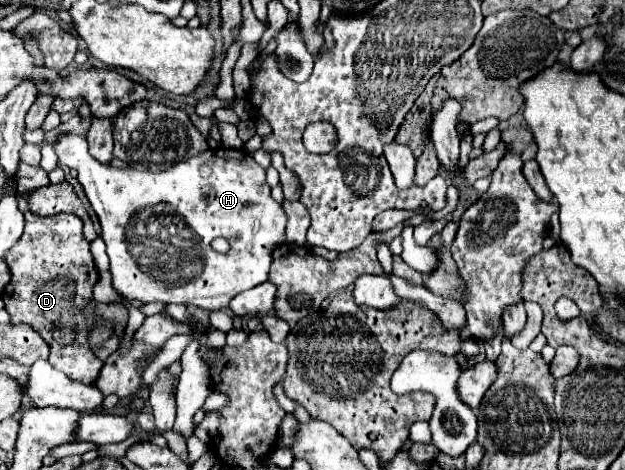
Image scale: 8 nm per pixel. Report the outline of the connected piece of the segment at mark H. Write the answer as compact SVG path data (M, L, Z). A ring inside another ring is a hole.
M63 133L55 143L55 153L59 163L73 167L79 175L79 183L99 217L101 239L107 245L107 255L111 259L113 287L125 299L139 299L143 303L183 303L195 305L205 311L219 311L229 305L229 301L263 281L267 281L269 265L273 261L273 251L277 245L287 241L287 215L281 203L271 197L271 187L265 179L265 169L255 163L255 159L243 149L205 149L187 161L175 163L165 171L137 171L137 169L115 169L111 165L97 163L87 153L87 139L75 133ZM141 237L191 237L189 243L171 245L155 243L147 245ZM225 237L231 245L227 255L217 253L211 241Z

